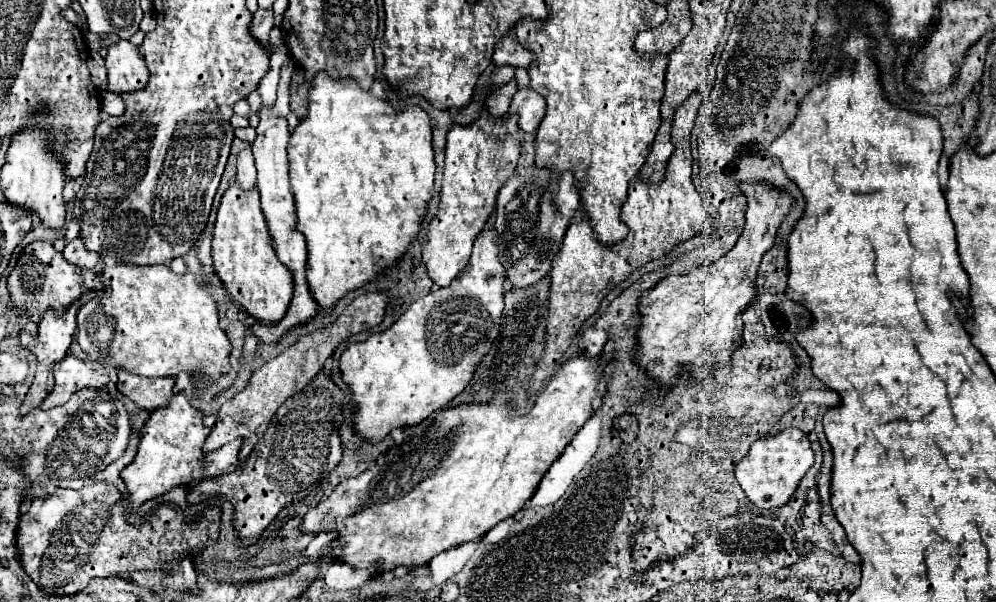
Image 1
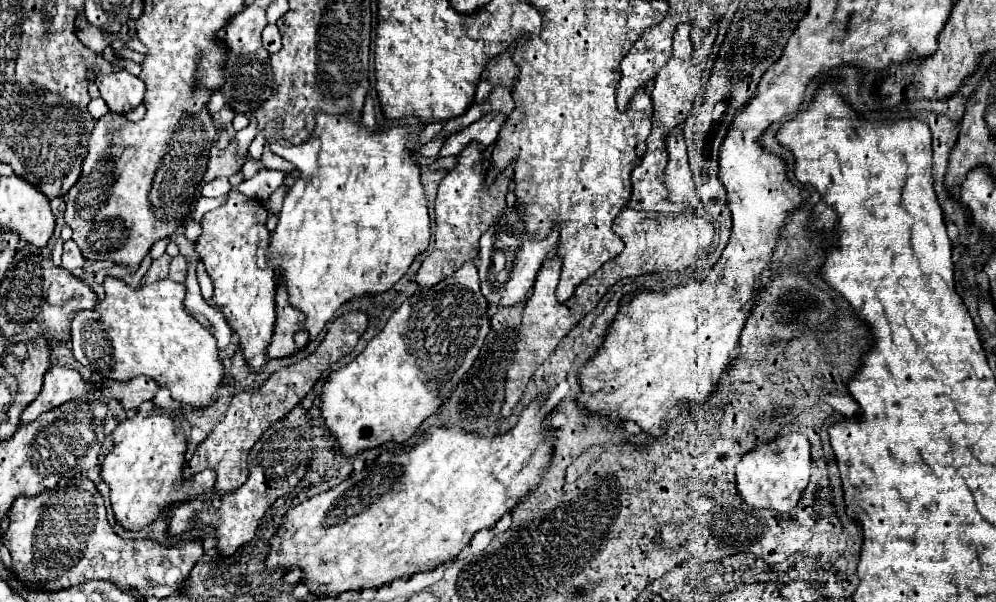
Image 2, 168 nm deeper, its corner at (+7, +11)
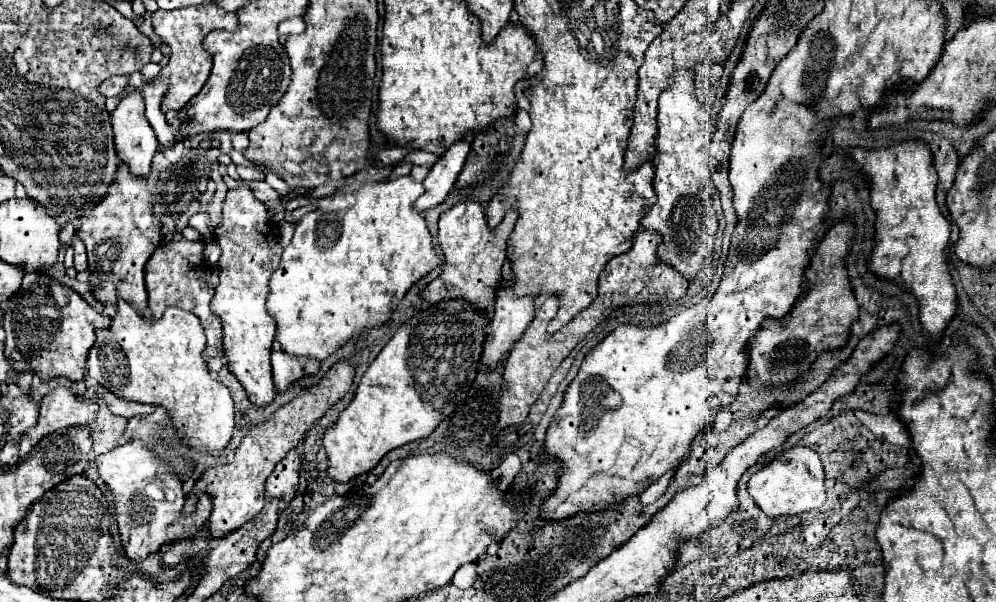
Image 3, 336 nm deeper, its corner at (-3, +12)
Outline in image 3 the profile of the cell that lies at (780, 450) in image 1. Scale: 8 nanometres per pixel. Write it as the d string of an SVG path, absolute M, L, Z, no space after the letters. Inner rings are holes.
M795 445L787 451L777 453L763 469L753 473L747 483L747 491L753 497L753 501L759 505L759 509L773 519L801 515L805 511L821 507L825 501L823 463L815 449Z

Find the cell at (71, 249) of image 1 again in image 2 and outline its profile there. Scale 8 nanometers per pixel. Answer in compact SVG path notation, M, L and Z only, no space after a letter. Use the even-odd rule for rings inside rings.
M67 240L65 248L63 248L63 268L69 272L75 272L75 270L83 268L83 264L85 264L85 258L79 252L79 248L75 246L73 240Z

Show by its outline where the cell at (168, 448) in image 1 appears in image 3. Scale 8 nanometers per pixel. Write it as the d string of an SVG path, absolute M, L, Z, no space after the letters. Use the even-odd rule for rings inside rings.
M131 439L125 445L119 445L109 453L99 455L95 461L99 467L99 475L113 491L115 515L123 539L123 549L131 559L141 561L149 553L159 551L159 547L165 543L193 537L195 531L209 519L213 505L209 495L199 495L197 509L189 517L181 515L185 495L181 489L179 475L167 461L159 459L155 451L141 439Z

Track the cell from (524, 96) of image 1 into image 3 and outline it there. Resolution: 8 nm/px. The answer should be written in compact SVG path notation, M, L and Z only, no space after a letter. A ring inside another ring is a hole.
M459 139L443 153L441 159L435 161L429 175L423 181L425 193L415 201L415 209L419 209L419 211L433 209L447 197L447 193L453 189L453 185L463 169L469 149L471 149L471 141Z

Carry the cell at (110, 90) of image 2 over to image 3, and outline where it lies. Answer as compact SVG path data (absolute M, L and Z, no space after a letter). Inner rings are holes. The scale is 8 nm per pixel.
M139 89L127 93L117 109L111 113L111 125L113 125L113 133L115 133L115 147L117 147L117 153L121 157L121 161L125 161L129 165L129 171L133 175L149 175L149 165L151 165L151 159L157 151L157 137L151 129L151 125L147 123L145 119L145 97Z

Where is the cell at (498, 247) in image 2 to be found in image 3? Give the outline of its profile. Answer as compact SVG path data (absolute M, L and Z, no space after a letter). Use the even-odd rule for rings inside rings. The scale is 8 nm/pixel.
M507 259L507 263L503 265L503 279L501 283L497 285L497 293L495 293L495 305L493 305L493 317L491 317L491 337L487 337L485 341L485 347L483 347L483 363L485 365L497 365L499 359L511 351L513 343L525 333L527 325L531 323L533 315L535 315L535 303L537 303L537 297L533 295L527 295L527 297L519 297L517 293L513 293L513 273L511 273L511 261Z

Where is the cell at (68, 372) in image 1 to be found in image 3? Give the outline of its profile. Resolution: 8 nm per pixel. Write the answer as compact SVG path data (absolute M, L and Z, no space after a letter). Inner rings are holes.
M57 387L49 391L41 401L39 423L23 433L19 445L19 457L25 459L37 441L53 431L63 431L67 427L89 425L95 421L99 411L97 401L85 401L75 395L69 387Z

